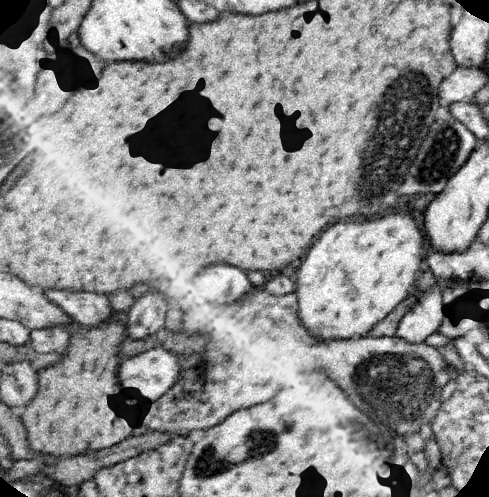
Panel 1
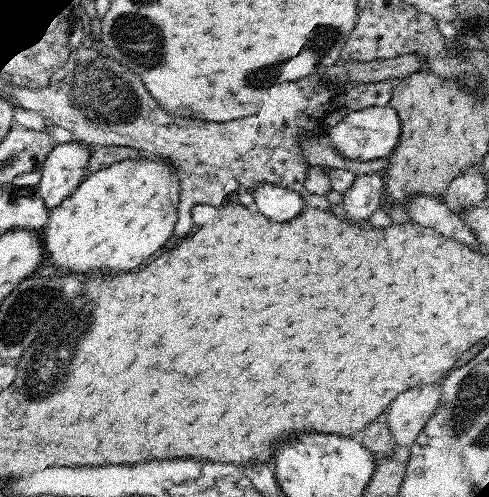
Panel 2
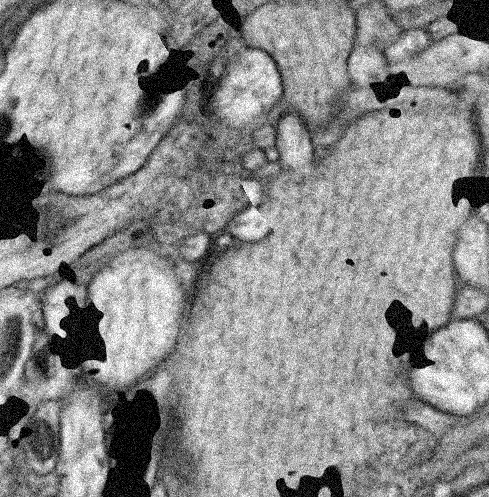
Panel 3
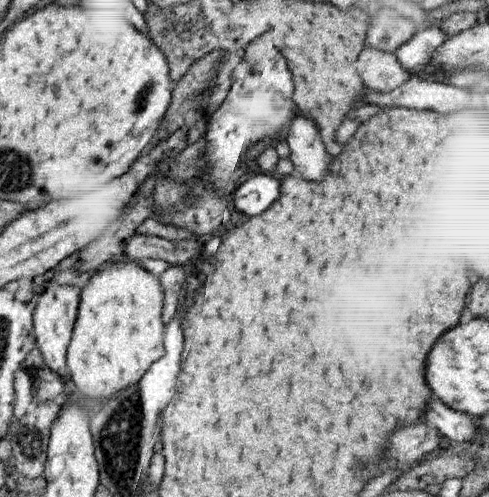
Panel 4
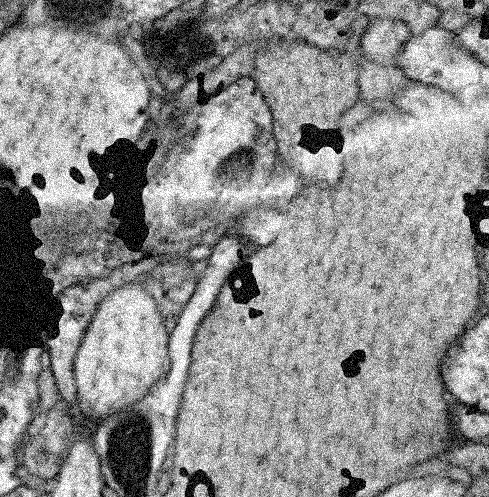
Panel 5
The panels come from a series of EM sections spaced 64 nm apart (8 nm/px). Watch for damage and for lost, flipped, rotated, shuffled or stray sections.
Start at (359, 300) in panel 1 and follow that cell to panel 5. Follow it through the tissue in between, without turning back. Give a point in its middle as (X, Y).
(126, 351)

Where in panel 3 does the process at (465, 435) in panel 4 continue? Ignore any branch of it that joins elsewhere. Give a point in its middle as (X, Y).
(427, 416)

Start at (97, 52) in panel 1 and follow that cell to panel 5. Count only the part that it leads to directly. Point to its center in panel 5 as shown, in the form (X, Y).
(487, 372)

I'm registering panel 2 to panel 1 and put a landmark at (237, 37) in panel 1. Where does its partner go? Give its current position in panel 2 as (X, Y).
(220, 435)

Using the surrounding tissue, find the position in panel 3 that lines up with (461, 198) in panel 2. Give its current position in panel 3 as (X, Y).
(366, 69)

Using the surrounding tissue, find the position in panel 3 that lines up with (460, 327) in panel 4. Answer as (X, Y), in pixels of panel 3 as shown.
(449, 330)

